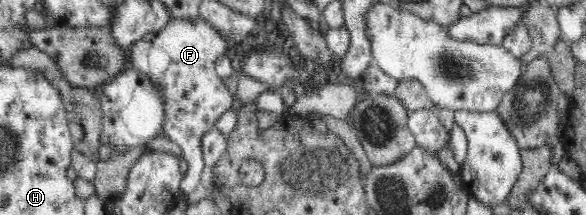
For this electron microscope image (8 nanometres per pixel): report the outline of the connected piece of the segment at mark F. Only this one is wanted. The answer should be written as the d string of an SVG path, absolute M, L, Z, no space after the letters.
M199 16L193 20L173 18L167 27L156 32L152 40L135 41L127 49L129 66L145 73L163 92L165 123L162 133L179 145L181 155L187 160L187 171L180 181L183 198L195 191L205 166L200 137L214 127L222 113L231 109L233 95L227 90L225 81L216 74L215 63L219 57L228 56L232 46L225 32Z

